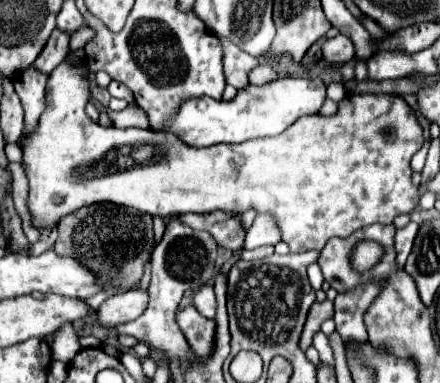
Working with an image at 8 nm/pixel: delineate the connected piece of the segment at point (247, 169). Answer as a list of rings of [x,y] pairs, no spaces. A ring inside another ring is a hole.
[[[69,62],[59,64],[59,68],[55,68],[55,72],[51,72],[49,80],[47,80],[45,112],[41,114],[35,132],[31,132],[29,136],[25,136],[21,140],[21,150],[23,150],[23,162],[21,164],[23,164],[27,180],[29,180],[27,210],[31,214],[31,224],[35,228],[53,228],[53,226],[57,226],[57,222],[65,214],[71,214],[77,208],[97,204],[97,202],[113,202],[113,204],[119,204],[119,206],[131,206],[131,208],[137,208],[141,212],[147,212],[151,216],[163,216],[163,218],[167,218],[171,214],[185,214],[185,212],[205,214],[205,212],[215,212],[215,210],[223,210],[223,212],[231,212],[231,214],[243,214],[245,210],[255,208],[257,212],[271,212],[273,216],[277,216],[277,224],[281,228],[283,242],[289,244],[291,252],[307,252],[307,250],[321,250],[327,244],[327,240],[333,238],[333,236],[345,238],[345,236],[353,234],[355,230],[377,224],[377,222],[379,224],[391,224],[395,216],[409,214],[419,202],[419,192],[411,184],[411,166],[409,166],[409,162],[411,162],[413,154],[423,146],[423,130],[421,130],[421,126],[415,118],[415,112],[409,108],[409,104],[401,96],[395,96],[395,94],[349,94],[339,102],[339,110],[333,116],[321,116],[321,114],[303,116],[291,128],[287,128],[281,136],[247,140],[243,144],[217,144],[217,146],[211,146],[211,148],[191,148],[191,146],[183,144],[177,136],[155,132],[155,130],[103,128],[85,114],[85,98],[89,98],[89,80],[87,80],[85,68],[71,66]],[[125,146],[129,148],[127,156],[121,154],[121,148],[125,148]]]

